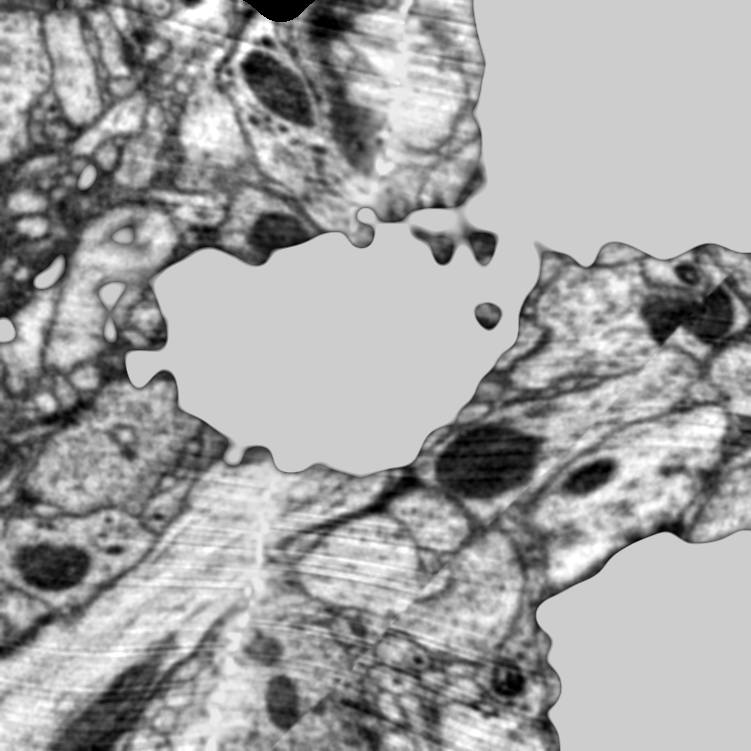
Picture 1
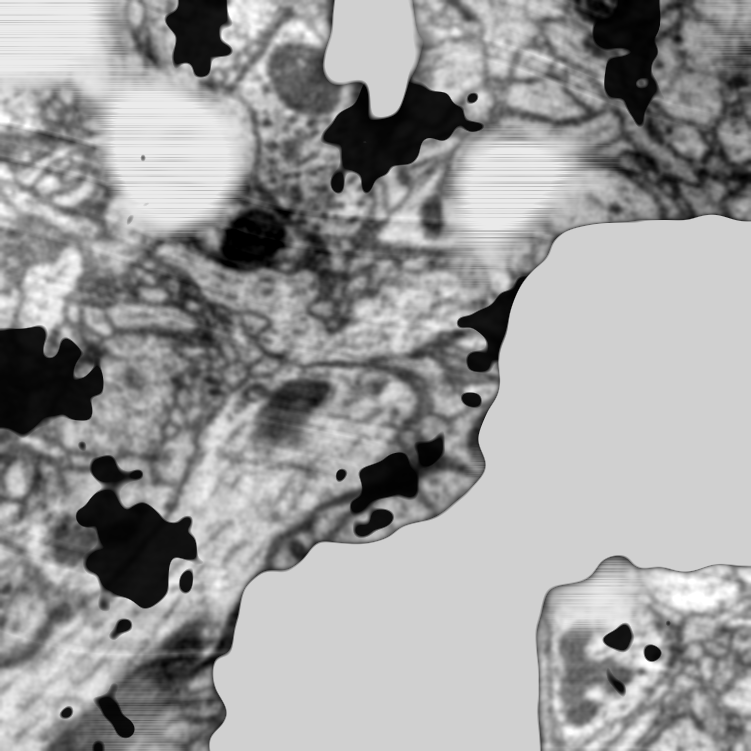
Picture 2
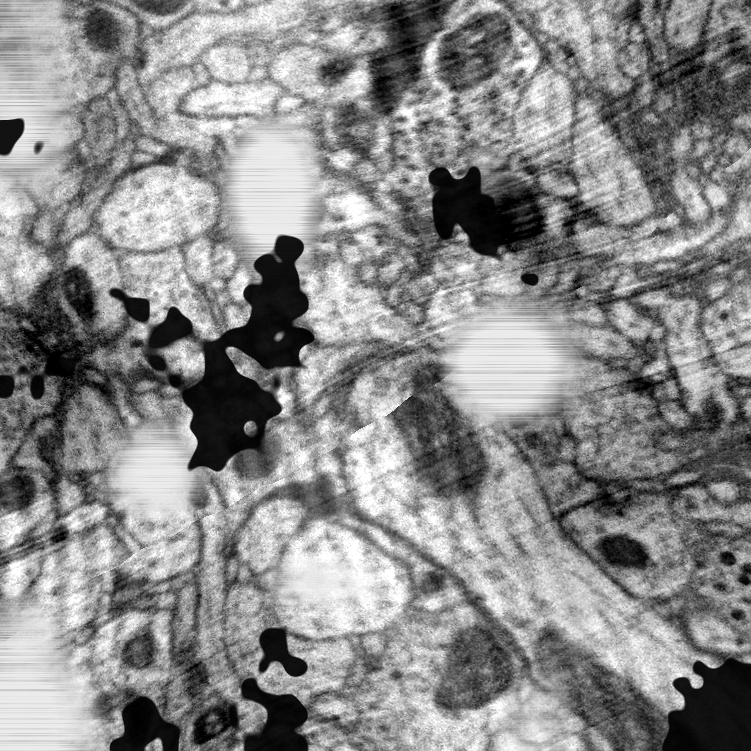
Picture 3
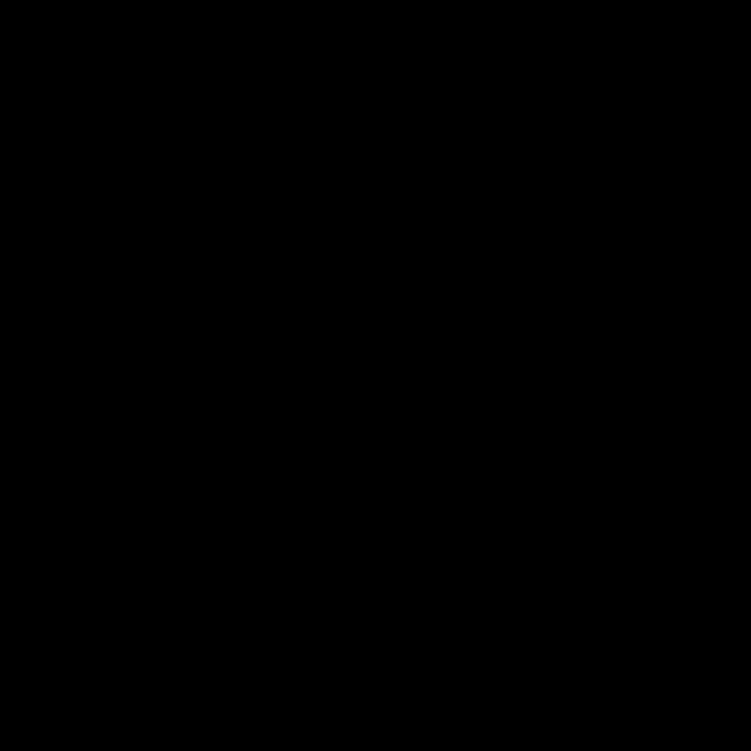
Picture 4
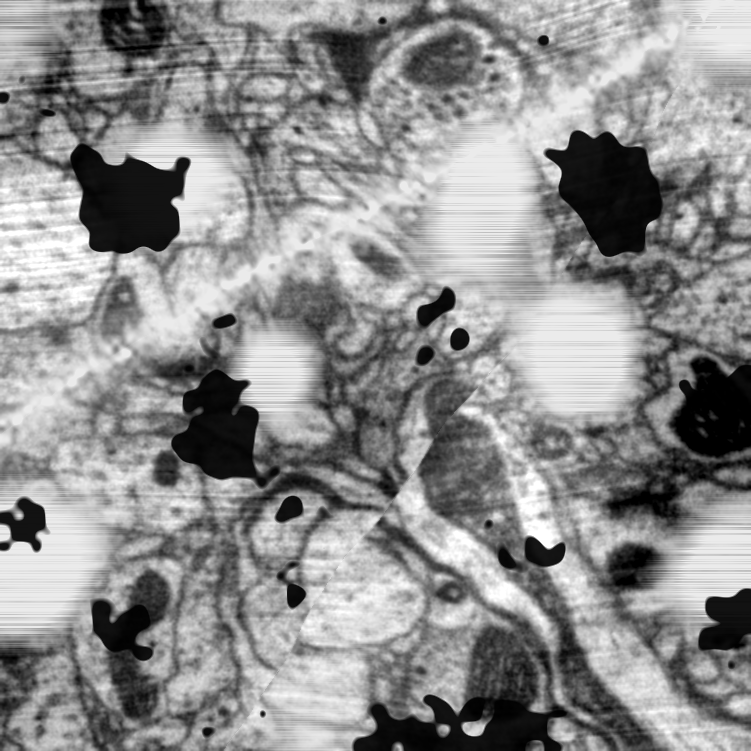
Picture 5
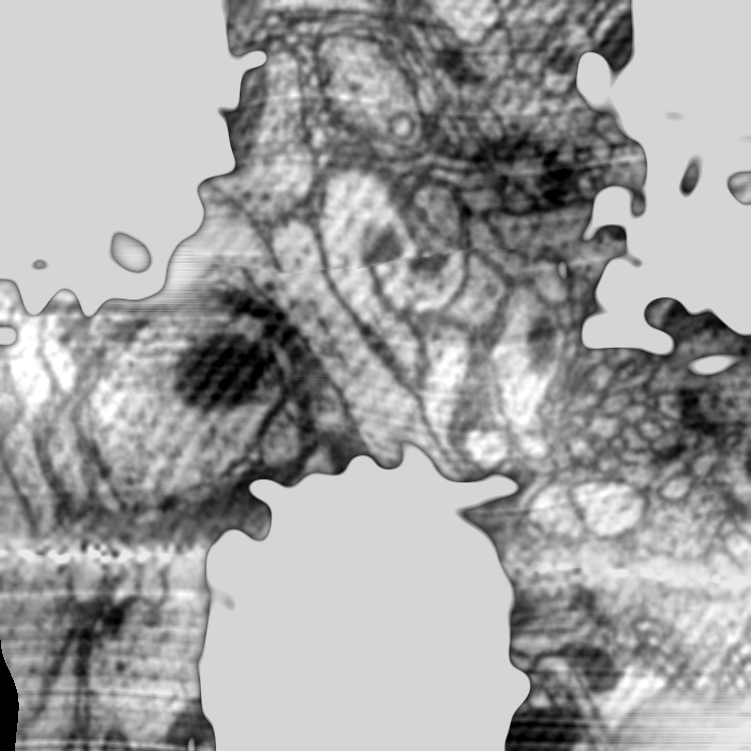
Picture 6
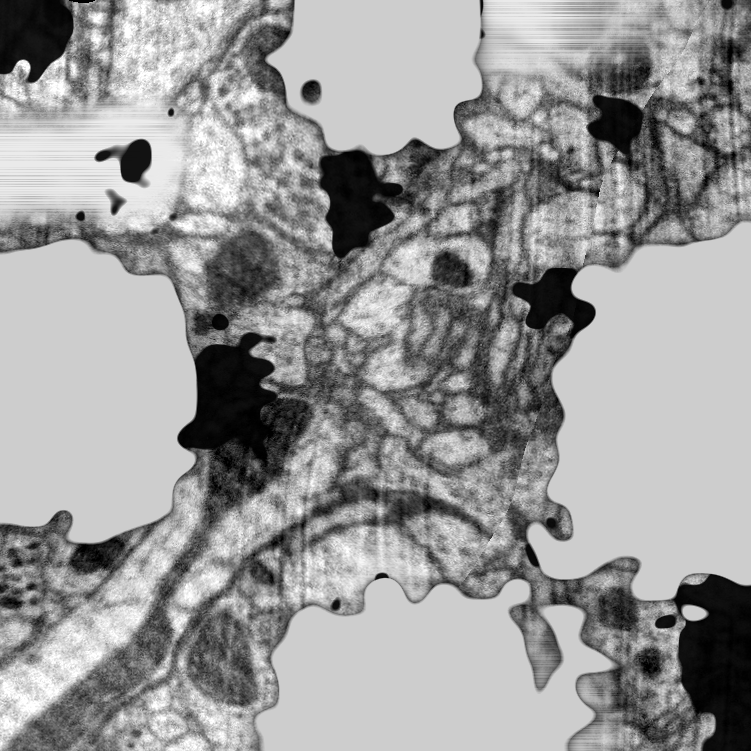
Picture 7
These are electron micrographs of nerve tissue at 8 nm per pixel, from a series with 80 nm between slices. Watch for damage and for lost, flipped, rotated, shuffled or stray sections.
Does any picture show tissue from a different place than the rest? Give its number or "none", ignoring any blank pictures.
6

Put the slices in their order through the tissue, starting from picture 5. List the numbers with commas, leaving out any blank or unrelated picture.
5, 7, 3, 2, 1

